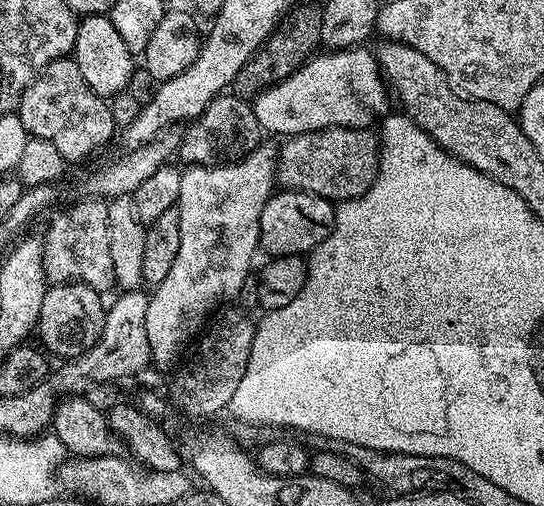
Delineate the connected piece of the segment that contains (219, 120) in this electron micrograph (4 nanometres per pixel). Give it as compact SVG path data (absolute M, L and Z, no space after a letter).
M230 91L214 97L212 103L208 103L205 111L200 116L193 118L185 128L187 128L186 134L183 132L180 137L180 157L182 153L187 166L233 163L258 148L264 141L264 130L256 119L253 104L245 97L234 96L233 92Z

